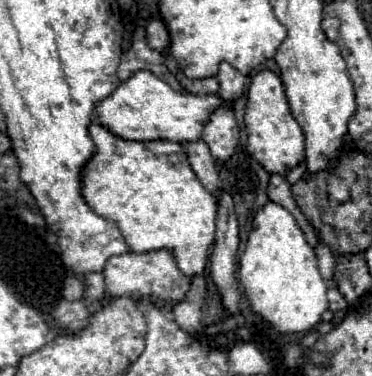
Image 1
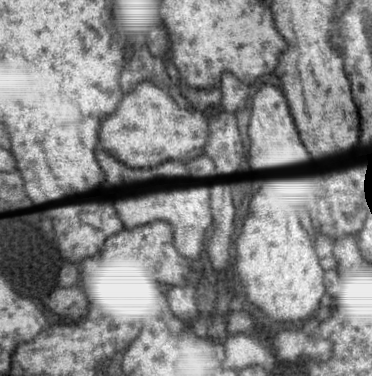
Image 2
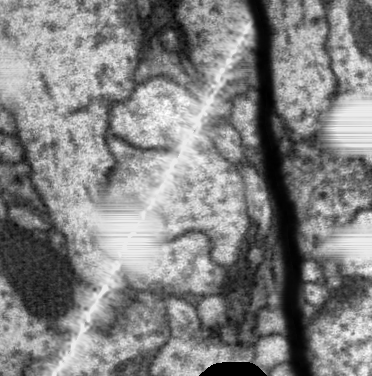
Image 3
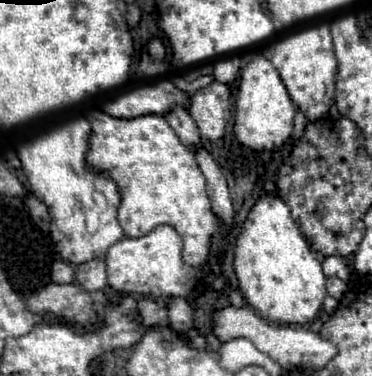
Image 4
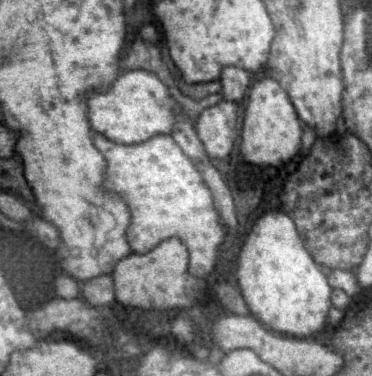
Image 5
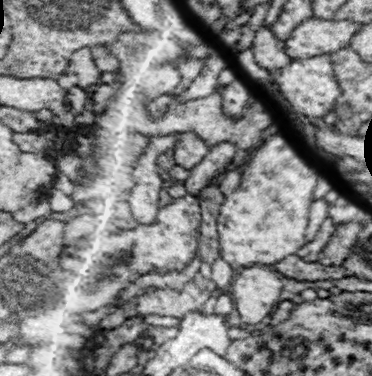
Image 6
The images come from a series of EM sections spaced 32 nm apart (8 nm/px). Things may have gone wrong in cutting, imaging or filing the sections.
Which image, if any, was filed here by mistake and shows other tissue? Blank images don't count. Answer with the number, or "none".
6

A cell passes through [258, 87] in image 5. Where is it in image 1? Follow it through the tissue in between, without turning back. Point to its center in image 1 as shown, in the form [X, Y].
[275, 140]

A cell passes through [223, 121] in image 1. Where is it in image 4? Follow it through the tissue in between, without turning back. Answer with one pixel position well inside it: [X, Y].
[210, 107]

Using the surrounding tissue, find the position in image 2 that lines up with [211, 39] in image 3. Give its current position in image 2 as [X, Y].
[192, 39]

